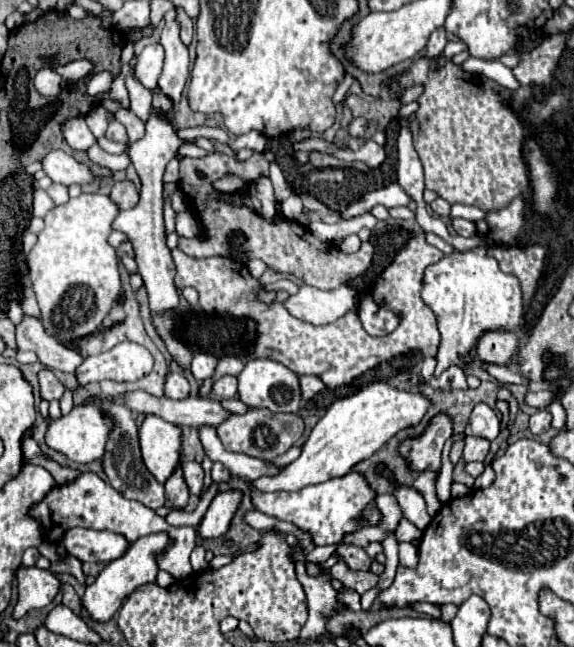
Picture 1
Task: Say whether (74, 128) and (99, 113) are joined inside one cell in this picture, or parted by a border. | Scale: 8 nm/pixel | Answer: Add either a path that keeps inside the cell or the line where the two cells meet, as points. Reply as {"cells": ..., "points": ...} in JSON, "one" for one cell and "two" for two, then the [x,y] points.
{"cells":"two","points":[[86,116],[87,125],[89,126],[89,129],[91,129],[91,131],[93,132],[93,135],[98,140]]}

